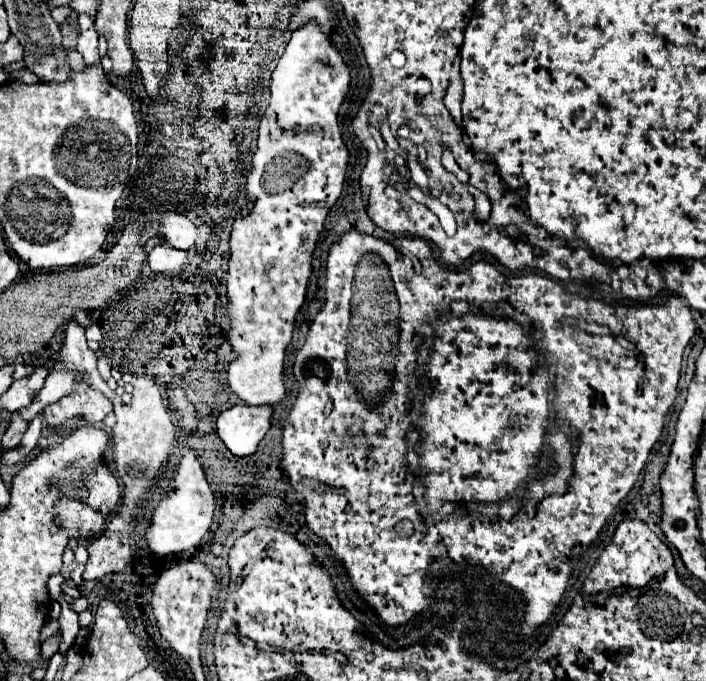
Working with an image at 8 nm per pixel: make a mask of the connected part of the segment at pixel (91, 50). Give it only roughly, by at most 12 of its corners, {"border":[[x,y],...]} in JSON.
{"border":[[79,14],[81,36],[77,50],[85,64],[99,64],[93,18]]}

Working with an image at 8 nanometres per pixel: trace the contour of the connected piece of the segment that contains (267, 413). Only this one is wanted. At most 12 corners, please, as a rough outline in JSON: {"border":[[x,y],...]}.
{"border":[[237,404],[217,418],[235,456],[251,456],[271,428],[273,406]]}

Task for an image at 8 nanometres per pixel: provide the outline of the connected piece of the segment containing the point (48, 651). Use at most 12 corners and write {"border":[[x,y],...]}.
{"border":[[62,635],[50,636],[41,647],[41,658],[49,660],[58,651]]}

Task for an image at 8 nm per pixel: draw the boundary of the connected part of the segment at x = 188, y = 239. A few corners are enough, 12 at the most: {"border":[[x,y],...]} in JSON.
{"border":[[163,214],[159,236],[177,250],[191,250],[197,226],[181,214]]}

